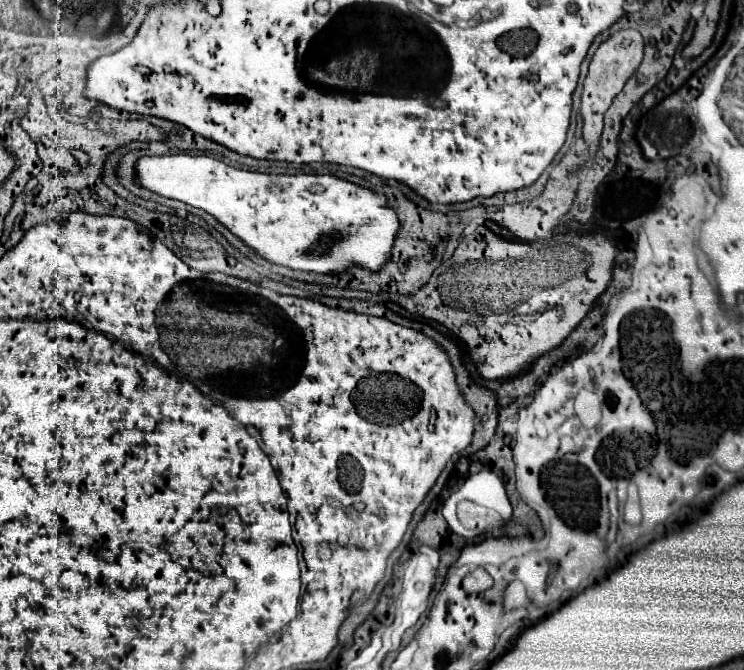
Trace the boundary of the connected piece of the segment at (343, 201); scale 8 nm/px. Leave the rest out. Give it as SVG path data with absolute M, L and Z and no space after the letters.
M166 155L142 157L136 165L138 183L162 197L188 203L208 211L226 229L238 235L264 259L300 271L314 273L342 273L346 265L364 265L370 271L382 269L390 259L394 235L400 227L396 213L386 205L378 193L342 181L332 175L268 175L258 171L238 169L224 165L214 157L194 155Z

